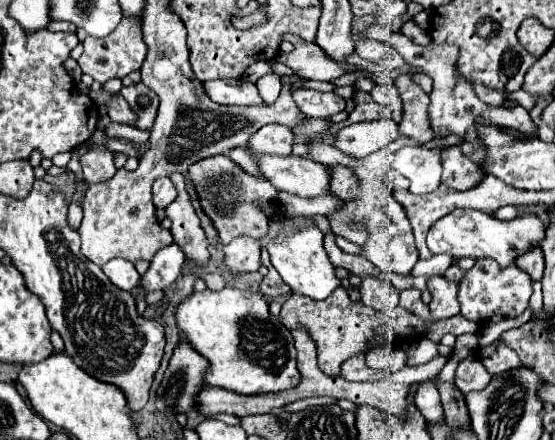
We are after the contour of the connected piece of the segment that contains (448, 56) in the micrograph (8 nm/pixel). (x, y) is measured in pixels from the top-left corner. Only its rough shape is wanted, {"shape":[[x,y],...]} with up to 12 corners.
{"shape":[[372,25],[392,45],[434,79],[428,117],[436,137],[464,141],[488,105],[456,71],[456,47],[420,47]]}

